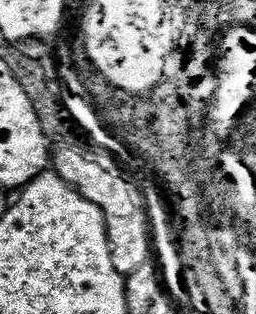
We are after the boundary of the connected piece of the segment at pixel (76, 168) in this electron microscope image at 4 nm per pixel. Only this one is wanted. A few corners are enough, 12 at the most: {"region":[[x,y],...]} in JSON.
{"region":[[65,144],[71,187],[89,188],[115,270],[150,263],[142,191],[109,152]]}

